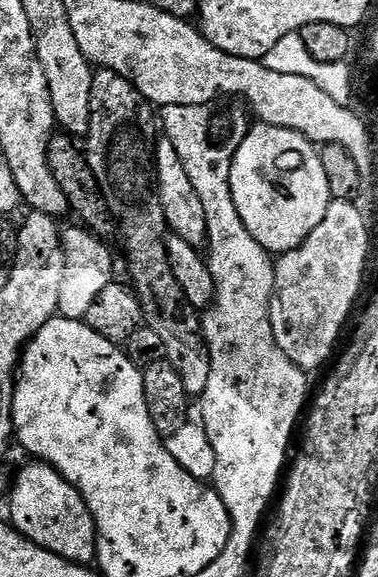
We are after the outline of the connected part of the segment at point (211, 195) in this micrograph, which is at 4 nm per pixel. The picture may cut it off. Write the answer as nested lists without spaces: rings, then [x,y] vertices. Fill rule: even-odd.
[[[172,105],[161,108],[160,123],[164,128],[165,138],[170,139],[172,145],[176,145],[176,153],[180,153],[180,161],[184,161],[184,173],[188,173],[188,181],[192,181],[192,189],[196,189],[200,205],[204,205],[206,218],[206,243],[208,248],[210,247],[208,262],[210,276],[214,282],[214,297],[208,310],[201,316],[202,334],[206,336],[206,344],[210,350],[210,372],[208,389],[200,396],[200,422],[206,428],[208,441],[212,441],[212,449],[216,449],[218,468],[212,486],[230,514],[230,547],[234,547],[234,551],[246,551],[246,547],[254,551],[259,538],[258,526],[262,523],[262,514],[265,513],[274,490],[275,495],[279,490],[280,480],[287,466],[286,450],[290,447],[290,434],[298,423],[298,414],[306,403],[308,375],[276,345],[272,322],[275,260],[271,252],[265,251],[254,240],[252,233],[248,233],[246,221],[240,217],[236,201],[232,201],[232,161],[236,157],[236,149],[240,149],[244,137],[250,132],[251,120],[246,120],[242,115],[230,116],[228,112],[217,111],[218,109],[214,105]]]

